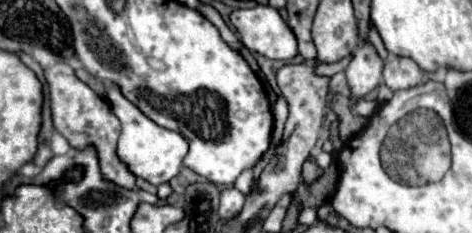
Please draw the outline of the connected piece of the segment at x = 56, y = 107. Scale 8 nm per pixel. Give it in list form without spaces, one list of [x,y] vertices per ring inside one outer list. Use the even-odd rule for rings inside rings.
[[[57,63],[49,69],[45,69],[45,79],[49,85],[49,101],[51,101],[51,119],[59,133],[65,135],[71,147],[83,149],[85,145],[95,145],[99,159],[101,159],[101,171],[105,179],[117,183],[125,189],[135,189],[135,175],[125,167],[125,163],[117,157],[117,137],[121,131],[119,119],[113,115],[109,101],[101,99],[93,89],[89,89],[83,81],[77,79],[75,71],[67,63]]]

